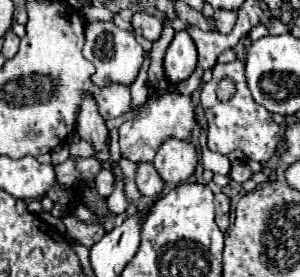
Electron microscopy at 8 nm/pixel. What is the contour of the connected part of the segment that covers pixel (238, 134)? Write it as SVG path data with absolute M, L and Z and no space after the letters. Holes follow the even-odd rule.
M236 59L226 65L216 63L212 69L212 81L204 83L204 87L200 91L200 101L204 107L206 119L208 119L208 149L210 151L228 155L228 153L240 149L246 155L246 159L260 161L260 163L266 163L276 155L278 145L282 141L280 125L276 125L272 115L252 99L250 89L244 79L244 61ZM222 77L230 77L236 81L236 93L228 103L220 103L216 99L216 85Z

